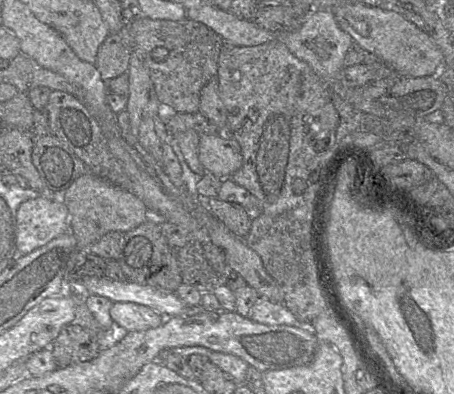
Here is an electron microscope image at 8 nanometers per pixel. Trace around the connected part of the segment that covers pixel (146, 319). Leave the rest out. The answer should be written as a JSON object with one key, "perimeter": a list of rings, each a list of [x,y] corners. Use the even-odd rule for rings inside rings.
{"perimeter":[[[114,302],[110,316],[116,326],[127,332],[156,328],[166,319],[154,309],[133,302]]]}

